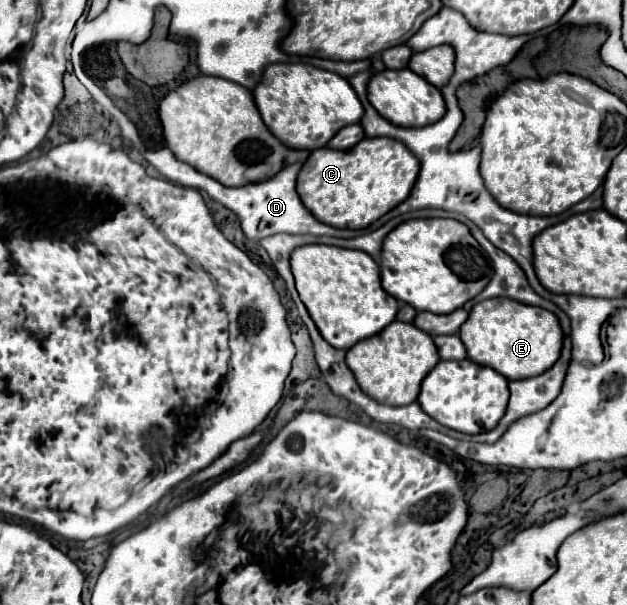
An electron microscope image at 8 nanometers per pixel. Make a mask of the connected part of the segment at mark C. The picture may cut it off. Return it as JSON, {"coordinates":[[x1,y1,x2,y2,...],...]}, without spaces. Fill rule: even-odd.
{"coordinates":[[364,138,352,150,318,148,304,162,296,190,302,204,334,228,368,228,374,220,404,202,418,178,420,162,394,138]]}

